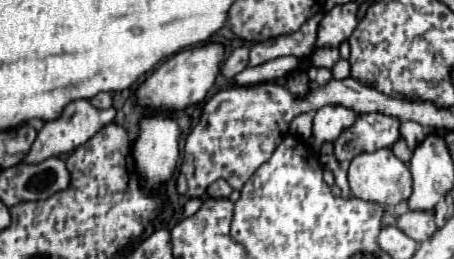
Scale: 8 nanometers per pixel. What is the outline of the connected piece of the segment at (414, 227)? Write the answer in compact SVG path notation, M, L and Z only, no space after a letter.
M407 211L405 215L399 217L397 227L399 227L405 235L413 237L417 243L427 241L427 239L437 231L433 213L413 213L413 211Z

